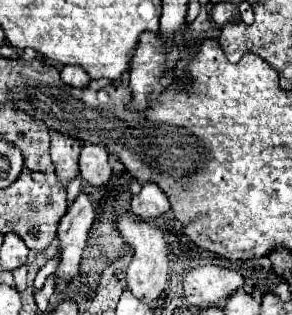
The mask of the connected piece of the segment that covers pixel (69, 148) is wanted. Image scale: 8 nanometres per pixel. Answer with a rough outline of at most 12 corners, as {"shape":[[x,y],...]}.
{"shape":[[52,133],[52,163],[66,187],[80,175],[80,141]]}

